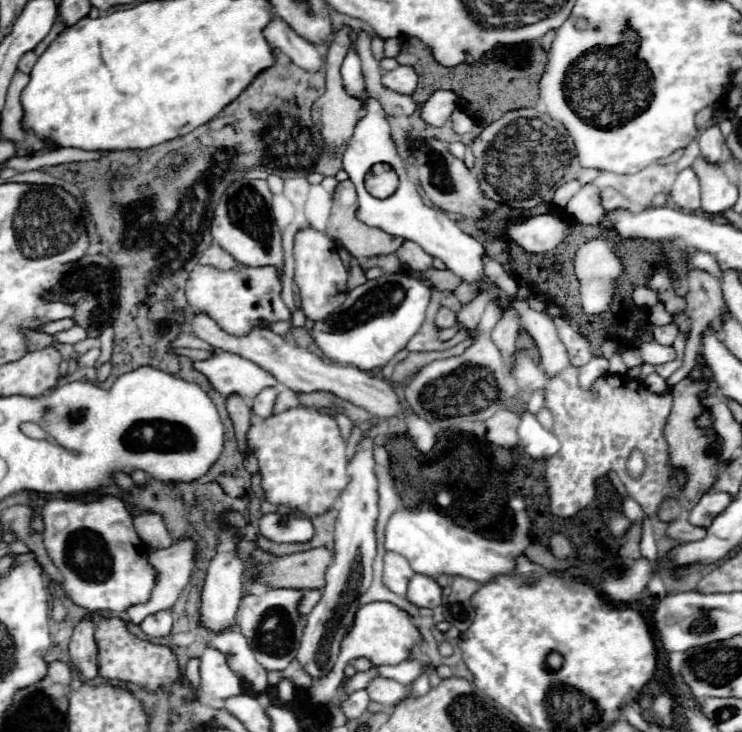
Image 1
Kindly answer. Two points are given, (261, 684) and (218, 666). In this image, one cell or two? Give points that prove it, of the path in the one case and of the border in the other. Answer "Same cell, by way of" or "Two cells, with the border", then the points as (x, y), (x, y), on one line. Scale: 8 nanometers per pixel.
Two cells, with the border (210, 646), (226, 655), (230, 668), (235, 673), (238, 673), (244, 679), (244, 682)

